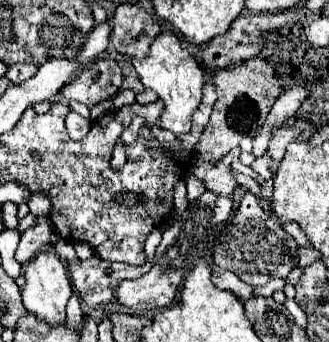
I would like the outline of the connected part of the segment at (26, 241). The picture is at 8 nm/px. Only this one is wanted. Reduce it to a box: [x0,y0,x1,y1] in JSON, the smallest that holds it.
[16,216,60,264]

